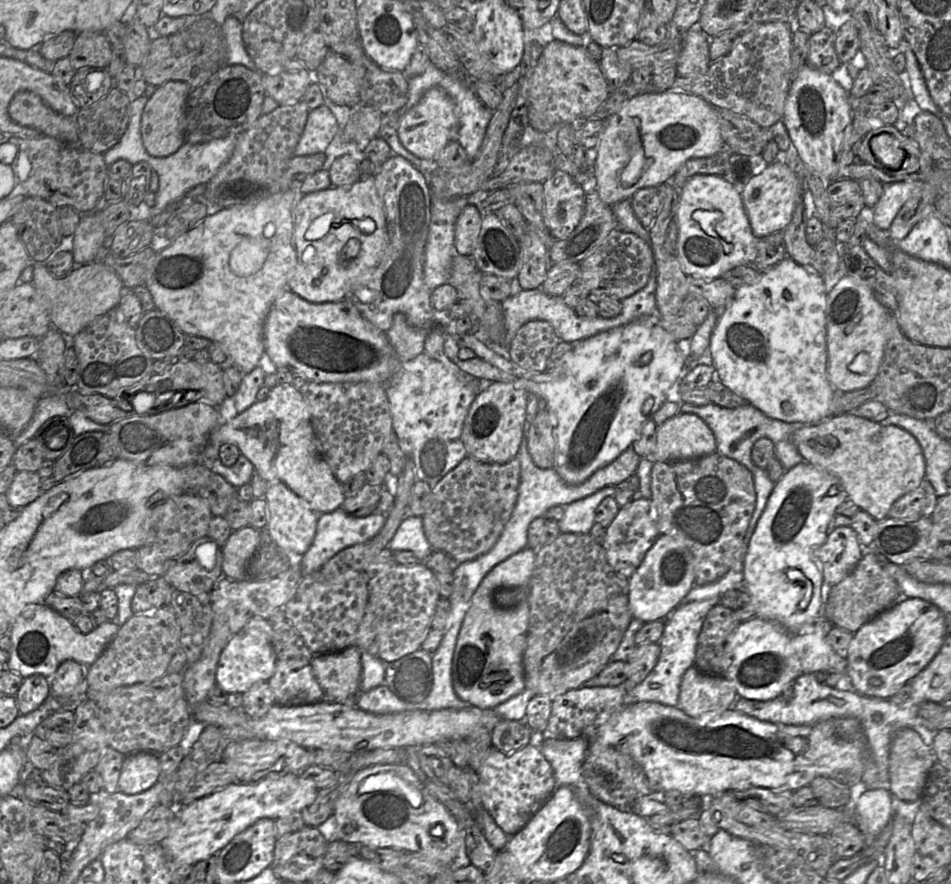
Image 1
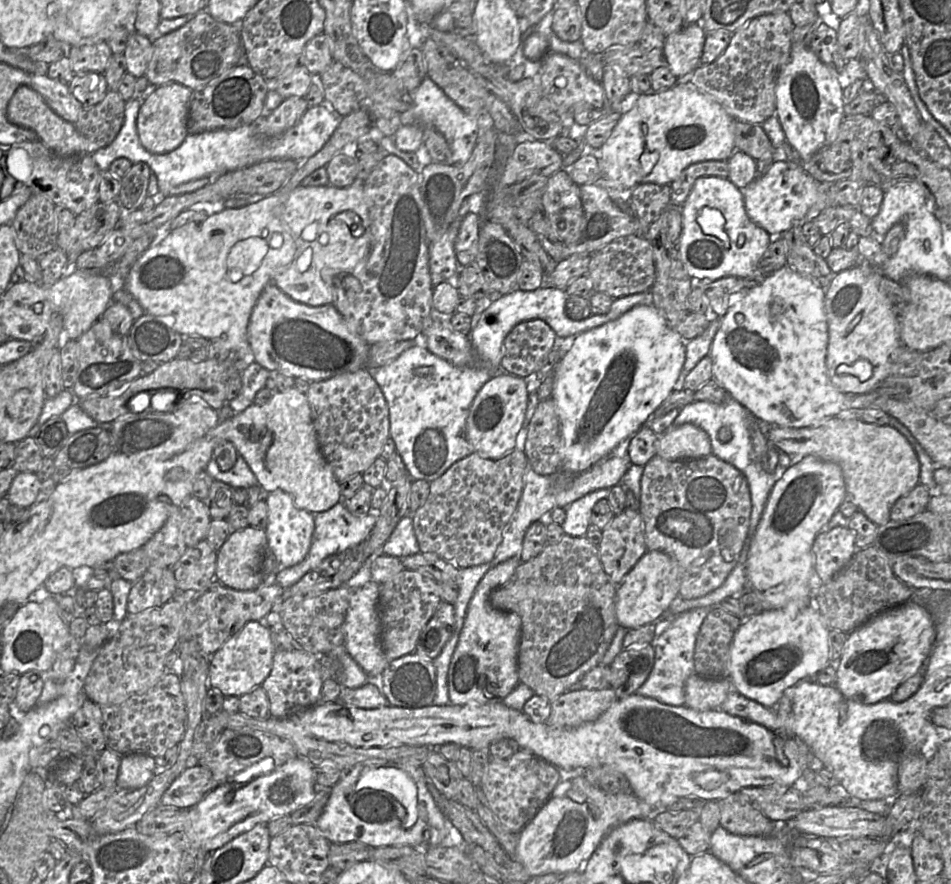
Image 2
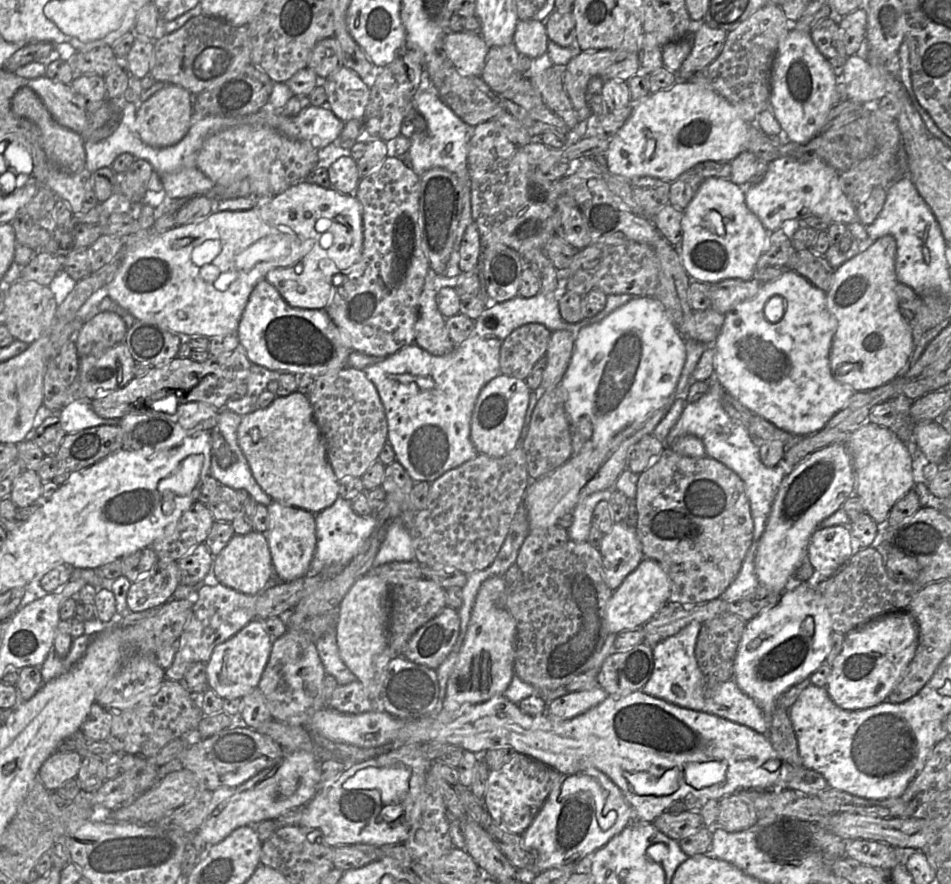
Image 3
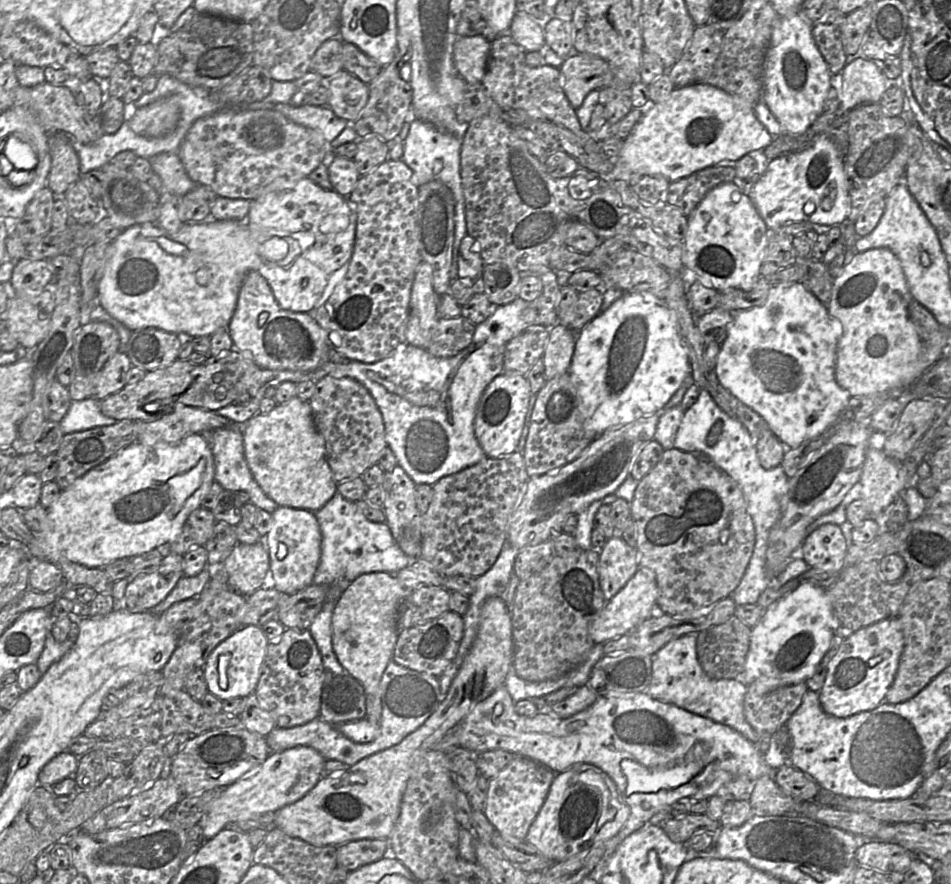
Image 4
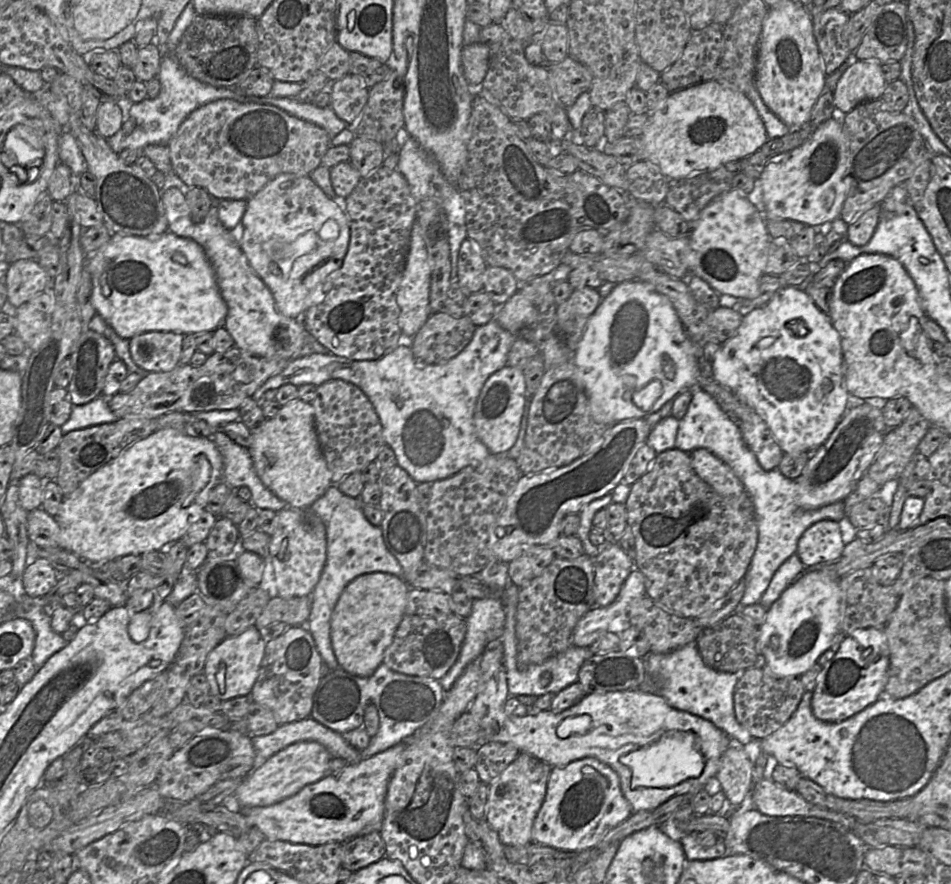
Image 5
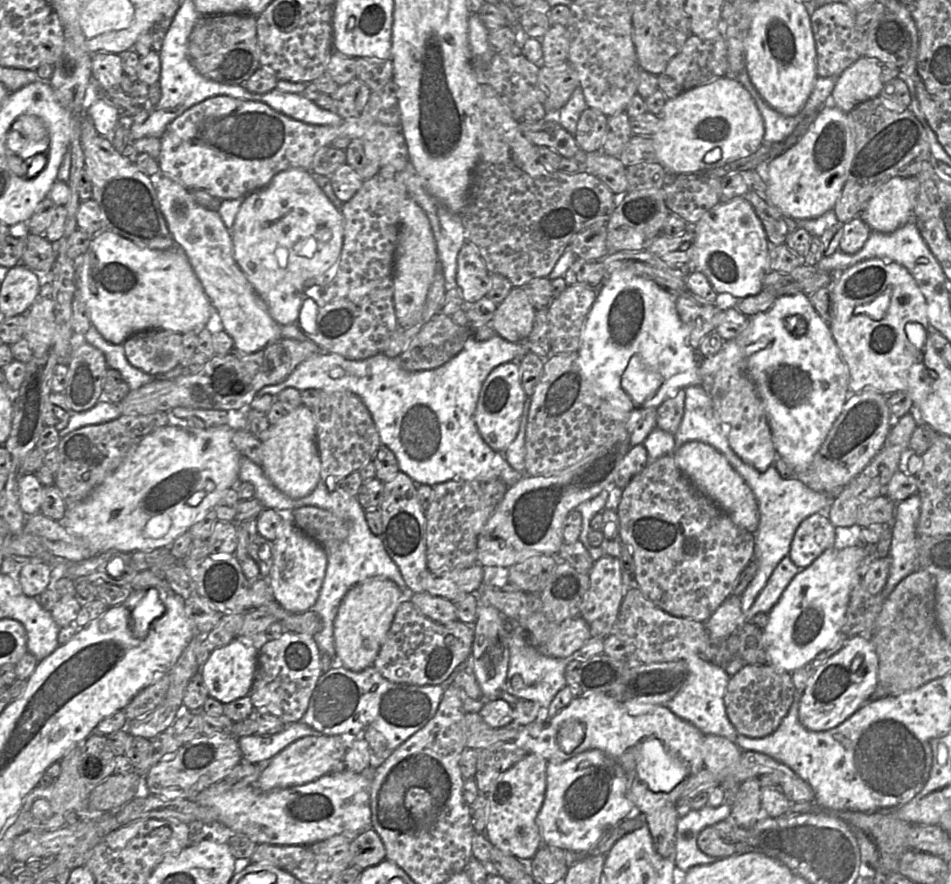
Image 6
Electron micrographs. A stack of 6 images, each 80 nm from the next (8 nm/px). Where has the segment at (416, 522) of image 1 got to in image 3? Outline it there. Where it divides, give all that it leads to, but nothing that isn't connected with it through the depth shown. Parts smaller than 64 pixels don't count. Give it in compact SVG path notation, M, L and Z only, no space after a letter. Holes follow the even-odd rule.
M400 516L388 525L385 539L373 561L372 570L389 562L409 562L415 559L412 538L400 521Z

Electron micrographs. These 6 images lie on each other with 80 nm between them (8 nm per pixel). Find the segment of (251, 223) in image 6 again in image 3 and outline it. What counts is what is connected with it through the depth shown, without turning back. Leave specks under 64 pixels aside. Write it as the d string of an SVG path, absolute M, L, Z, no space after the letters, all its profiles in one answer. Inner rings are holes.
M300 181L258 204L261 205L261 216L265 222L291 230L302 242L300 257L287 267L270 270L265 280L293 307L324 309L331 299L332 276L354 266L362 255L363 220L360 202L354 194L343 194L334 188ZM338 215L347 218L347 226L337 220Z

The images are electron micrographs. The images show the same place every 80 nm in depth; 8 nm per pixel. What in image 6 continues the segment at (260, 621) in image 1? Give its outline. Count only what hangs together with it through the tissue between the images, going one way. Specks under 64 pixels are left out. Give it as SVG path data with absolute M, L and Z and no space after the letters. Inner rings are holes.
M235 638L229 644L213 650L200 670L209 696L227 704L249 695L257 670L257 659L258 650L250 639Z

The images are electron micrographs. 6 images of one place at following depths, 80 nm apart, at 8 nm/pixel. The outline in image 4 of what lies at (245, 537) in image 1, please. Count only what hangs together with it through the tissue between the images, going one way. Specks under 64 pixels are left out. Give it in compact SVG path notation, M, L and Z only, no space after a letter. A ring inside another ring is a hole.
M262 542L252 545L237 543L222 566L227 572L230 589L250 596L261 588L270 569L269 551Z

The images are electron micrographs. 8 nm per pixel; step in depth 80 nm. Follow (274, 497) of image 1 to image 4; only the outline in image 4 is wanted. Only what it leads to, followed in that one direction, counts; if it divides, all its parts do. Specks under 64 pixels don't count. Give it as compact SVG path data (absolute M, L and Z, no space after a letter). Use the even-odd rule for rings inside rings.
M279 506L272 513L272 526L266 536L262 536L270 556L270 569L275 579L275 589L284 594L295 594L313 583L313 578L321 557L322 536L314 512Z

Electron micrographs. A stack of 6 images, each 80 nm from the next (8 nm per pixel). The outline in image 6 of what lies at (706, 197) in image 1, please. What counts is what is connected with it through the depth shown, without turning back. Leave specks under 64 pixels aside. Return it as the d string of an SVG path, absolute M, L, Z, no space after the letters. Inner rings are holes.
M744 197L720 201L696 225L688 223L688 230L695 232L696 271L707 277L716 293L742 299L761 292L764 276L770 271L768 239L761 220Z

